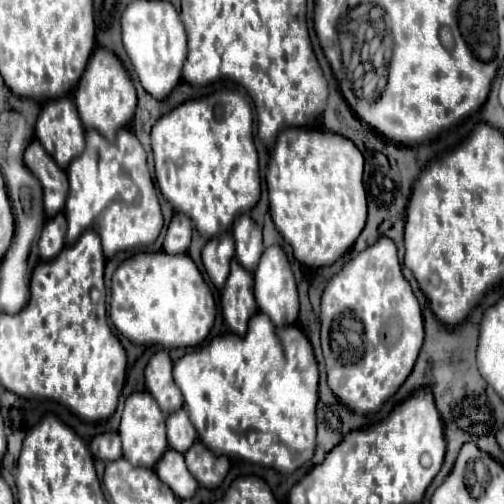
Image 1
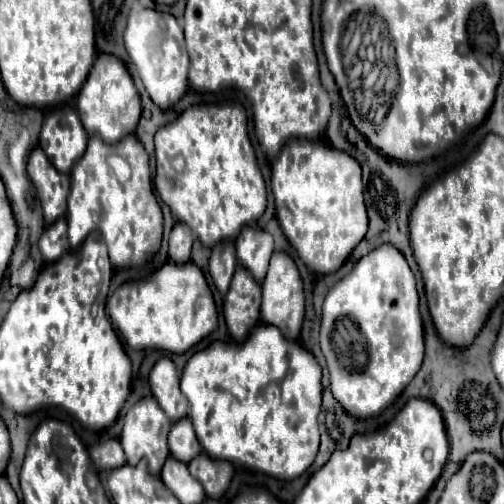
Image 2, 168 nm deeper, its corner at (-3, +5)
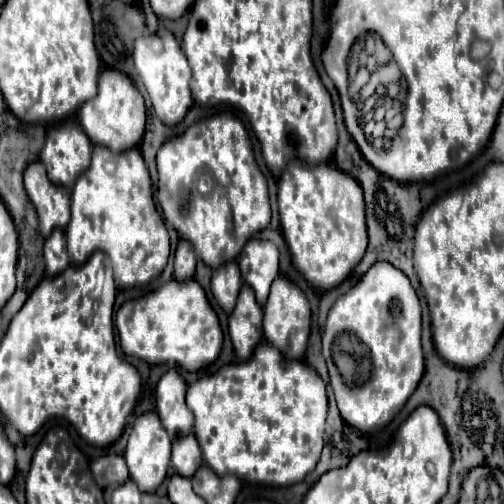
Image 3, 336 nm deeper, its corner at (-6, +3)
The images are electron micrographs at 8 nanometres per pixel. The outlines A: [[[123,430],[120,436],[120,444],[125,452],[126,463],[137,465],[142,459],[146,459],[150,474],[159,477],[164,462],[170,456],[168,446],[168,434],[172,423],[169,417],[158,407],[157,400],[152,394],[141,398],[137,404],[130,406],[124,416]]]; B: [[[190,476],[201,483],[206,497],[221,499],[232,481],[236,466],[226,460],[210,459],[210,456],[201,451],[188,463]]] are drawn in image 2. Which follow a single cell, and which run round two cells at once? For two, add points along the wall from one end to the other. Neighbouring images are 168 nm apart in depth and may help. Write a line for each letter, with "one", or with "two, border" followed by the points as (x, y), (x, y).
A: one
B: one

